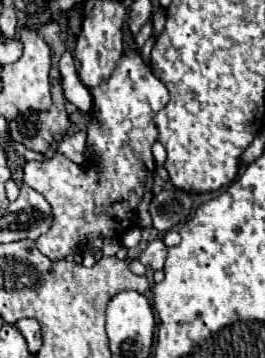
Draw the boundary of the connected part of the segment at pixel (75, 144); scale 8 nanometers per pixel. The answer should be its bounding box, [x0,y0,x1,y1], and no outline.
[58,132,86,164]

